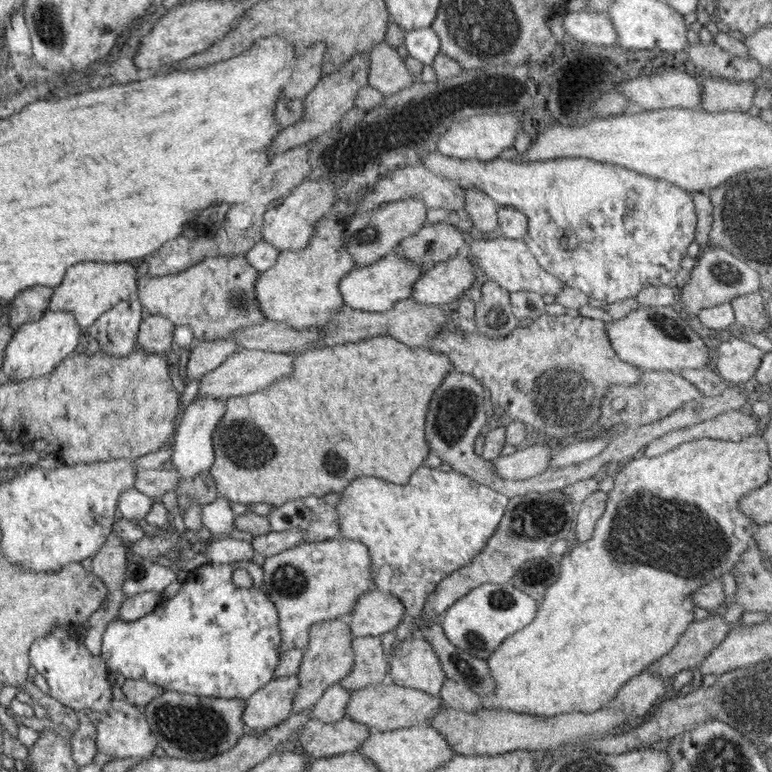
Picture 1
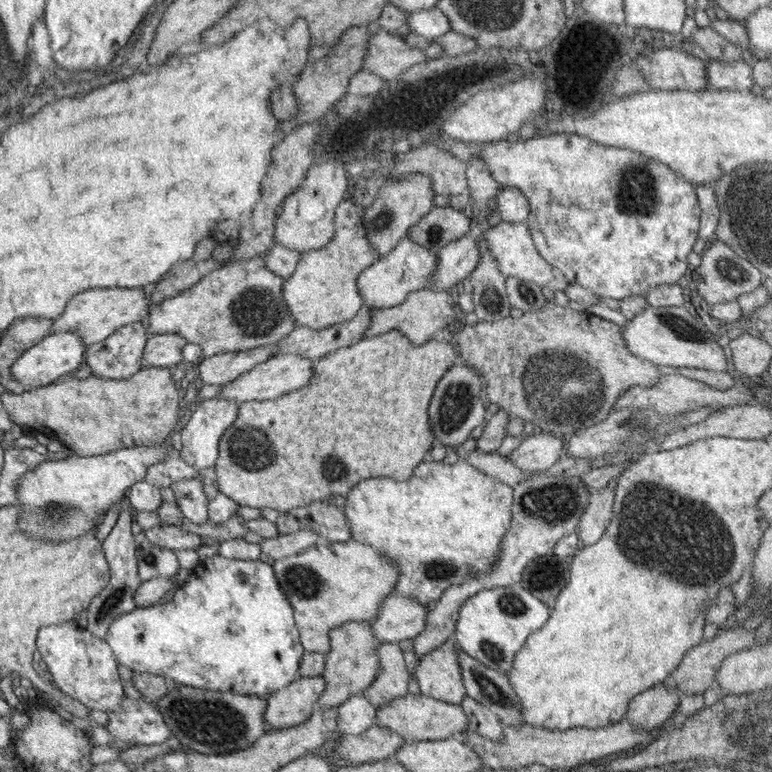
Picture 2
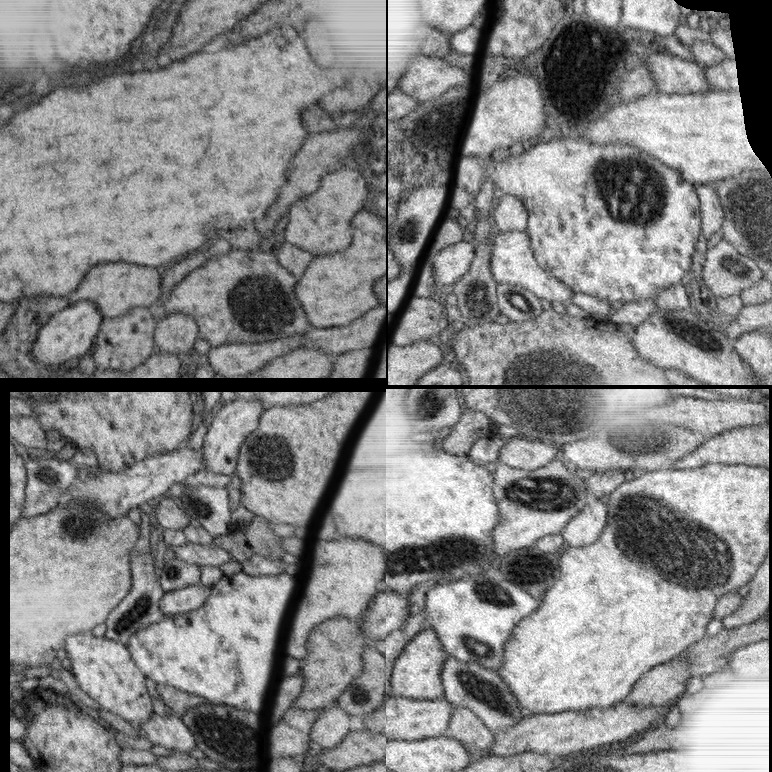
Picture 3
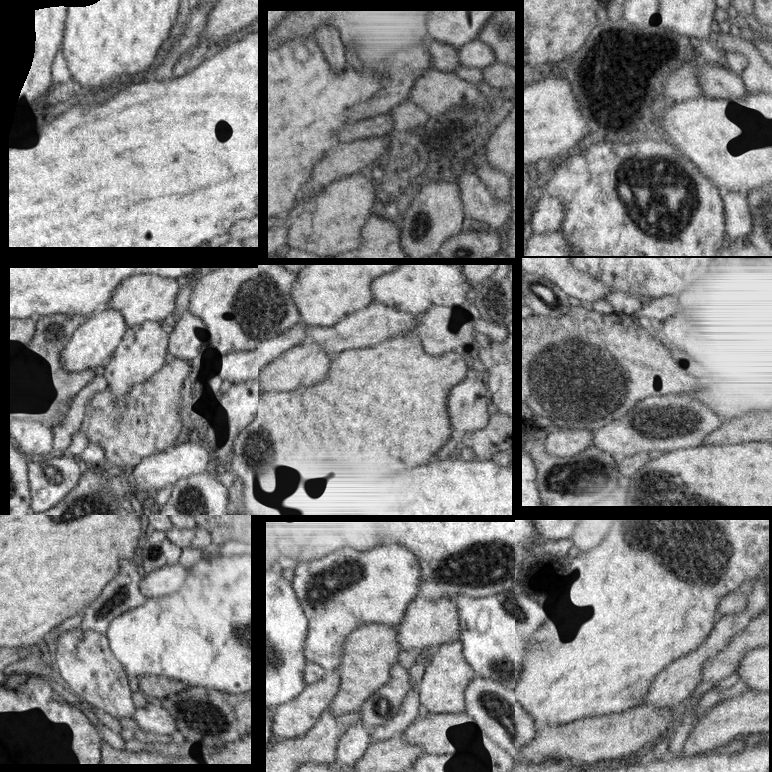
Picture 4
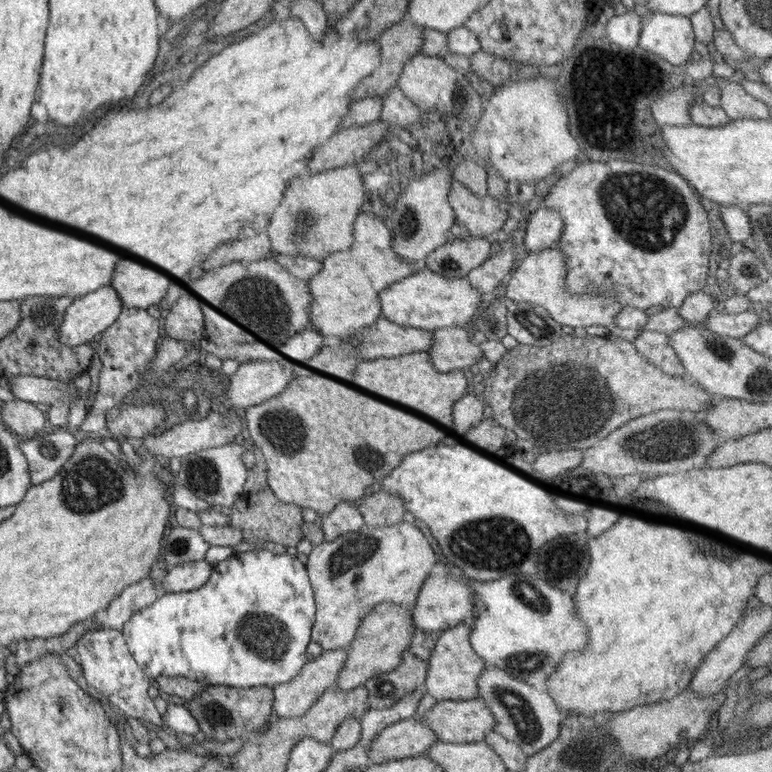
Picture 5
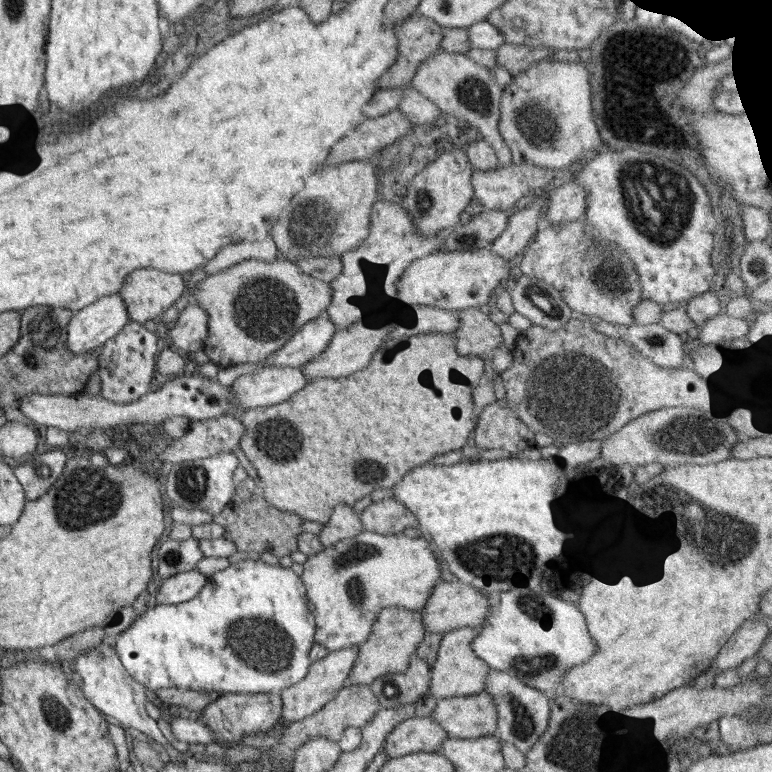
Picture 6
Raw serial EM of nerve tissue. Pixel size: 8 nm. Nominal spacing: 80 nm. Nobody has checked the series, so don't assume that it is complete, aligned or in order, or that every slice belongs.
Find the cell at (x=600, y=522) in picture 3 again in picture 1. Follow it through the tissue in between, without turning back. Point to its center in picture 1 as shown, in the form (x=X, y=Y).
(x=590, y=511)

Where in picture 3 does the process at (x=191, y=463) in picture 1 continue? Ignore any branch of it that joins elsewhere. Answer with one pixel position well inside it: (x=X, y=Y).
(x=227, y=431)

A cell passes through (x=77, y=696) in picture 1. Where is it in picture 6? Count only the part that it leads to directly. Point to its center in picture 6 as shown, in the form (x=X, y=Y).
(x=106, y=683)

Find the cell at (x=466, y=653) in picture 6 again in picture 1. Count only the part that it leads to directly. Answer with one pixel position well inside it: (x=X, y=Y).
(x=416, y=666)

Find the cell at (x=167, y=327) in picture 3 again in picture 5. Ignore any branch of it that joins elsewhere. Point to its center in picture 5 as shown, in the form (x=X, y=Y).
(x=185, y=323)

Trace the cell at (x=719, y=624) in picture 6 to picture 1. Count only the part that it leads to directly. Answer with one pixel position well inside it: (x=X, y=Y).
(x=673, y=521)

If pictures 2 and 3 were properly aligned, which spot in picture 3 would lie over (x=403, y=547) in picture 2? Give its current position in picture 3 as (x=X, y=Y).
(x=378, y=541)

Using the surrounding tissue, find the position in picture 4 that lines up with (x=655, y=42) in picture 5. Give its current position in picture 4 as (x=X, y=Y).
(x=683, y=15)

